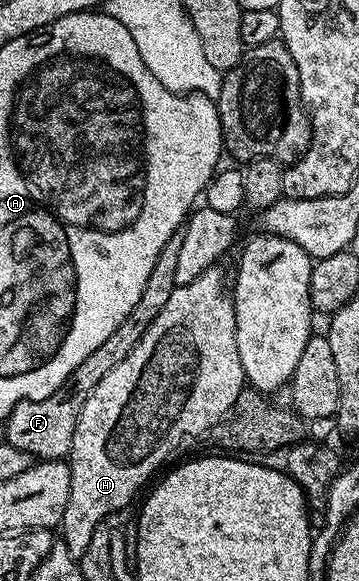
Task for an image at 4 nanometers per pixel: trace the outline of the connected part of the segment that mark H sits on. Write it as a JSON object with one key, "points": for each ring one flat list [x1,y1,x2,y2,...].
{"points":[[217,265,208,267,195,277,195,281,175,288,167,305,159,309,159,317,151,321,135,349,131,349,131,353,127,353,127,357,123,357,123,361,119,361,119,365,95,385,91,397,87,397,67,456,71,497,67,497,67,509,63,509,59,524,60,542,67,545,67,553,71,553,73,559,80,561,83,549,87,549,91,541,91,533,106,522,108,515,123,510,137,494,142,494,141,486,158,474,157,466,184,439,209,433,225,418,239,393,247,387,243,361,239,361,239,345,235,341,233,296,227,290,227,283,225,287,225,275,221,269]]}

